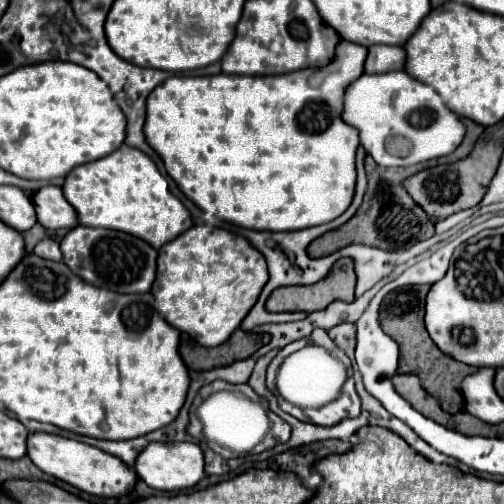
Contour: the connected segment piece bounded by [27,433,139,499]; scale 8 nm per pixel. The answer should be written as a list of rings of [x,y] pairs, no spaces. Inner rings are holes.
[[[31,433],[27,439],[27,451],[31,461],[45,471],[47,475],[53,475],[79,491],[85,491],[95,497],[123,497],[129,495],[137,483],[137,473],[133,467],[125,465],[119,457],[113,457],[97,447],[91,447],[87,443],[67,439],[61,435],[49,435],[49,433]]]

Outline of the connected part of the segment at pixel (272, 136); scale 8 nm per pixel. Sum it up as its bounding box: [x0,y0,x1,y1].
[145,41,367,231]

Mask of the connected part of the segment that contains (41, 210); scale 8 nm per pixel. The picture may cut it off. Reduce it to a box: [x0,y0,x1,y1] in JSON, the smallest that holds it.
[33,185,79,231]

